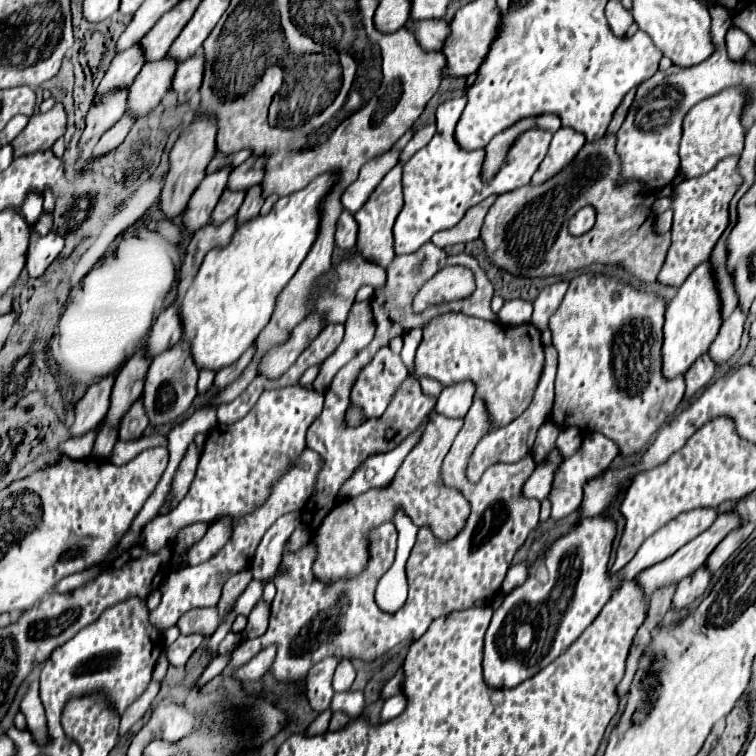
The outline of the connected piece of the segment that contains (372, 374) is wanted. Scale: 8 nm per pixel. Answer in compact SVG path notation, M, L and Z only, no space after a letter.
M382 348L382 352L378 352L372 358L372 362L360 372L360 376L358 376L358 380L356 380L354 388L352 388L352 394L350 394L352 406L360 408L366 420L380 418L384 414L384 410L388 408L390 400L392 400L392 392L396 392L396 384L400 384L406 376L408 376L408 370L400 362L400 356L390 352L390 348Z

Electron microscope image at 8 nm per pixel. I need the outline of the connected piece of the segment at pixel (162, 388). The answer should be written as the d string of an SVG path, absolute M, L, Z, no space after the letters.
M182 338L178 344L174 344L172 348L156 356L152 360L152 368L148 370L148 380L144 384L142 396L144 396L144 406L148 412L150 424L164 426L164 424L176 422L176 418L190 408L196 396L196 382L198 382L198 368L194 364L188 340Z

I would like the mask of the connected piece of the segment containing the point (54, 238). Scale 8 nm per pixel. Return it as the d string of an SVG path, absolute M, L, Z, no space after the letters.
M54 232L32 242L26 254L26 270L30 278L40 278L46 272L46 268L54 262L54 258L62 252L62 248L64 248L64 238Z

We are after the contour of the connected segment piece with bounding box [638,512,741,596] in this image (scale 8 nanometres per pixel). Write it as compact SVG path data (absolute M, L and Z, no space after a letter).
M734 512L720 514L706 532L702 532L702 534L696 536L694 540L690 540L686 546L682 546L682 548L680 548L676 554L672 554L670 558L658 562L656 566L644 570L644 572L638 576L638 580L640 580L642 588L644 588L644 592L648 592L648 596L650 596L654 590L662 588L664 584L680 582L684 576L690 576L692 572L696 572L696 568L704 566L704 562L706 562L706 558L712 554L712 550L714 550L714 548L716 548L716 546L718 546L718 544L720 544L720 542L722 542L722 540L724 540L732 530L740 528L740 523L740 518Z

